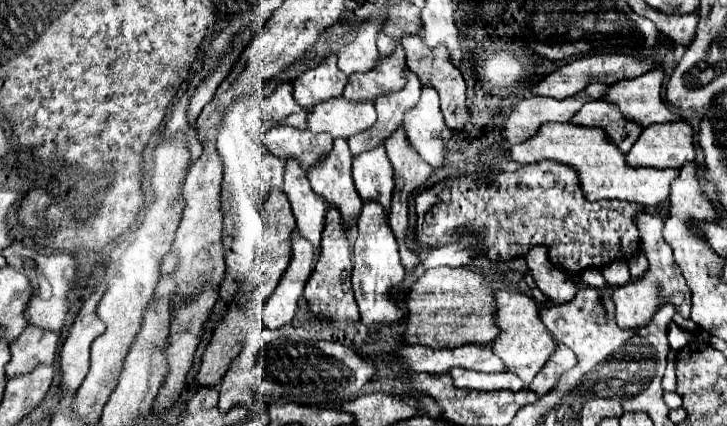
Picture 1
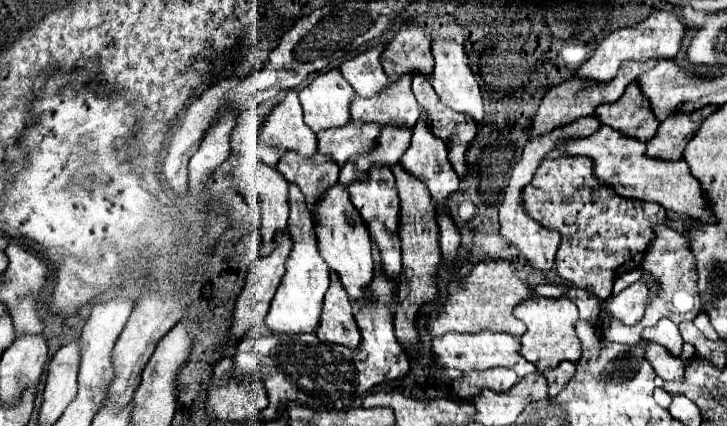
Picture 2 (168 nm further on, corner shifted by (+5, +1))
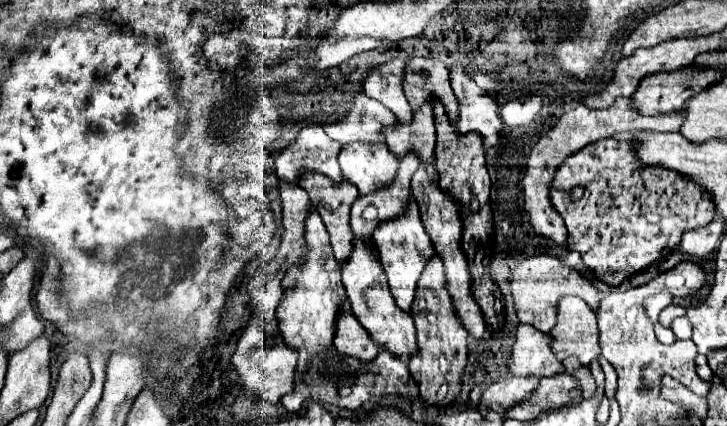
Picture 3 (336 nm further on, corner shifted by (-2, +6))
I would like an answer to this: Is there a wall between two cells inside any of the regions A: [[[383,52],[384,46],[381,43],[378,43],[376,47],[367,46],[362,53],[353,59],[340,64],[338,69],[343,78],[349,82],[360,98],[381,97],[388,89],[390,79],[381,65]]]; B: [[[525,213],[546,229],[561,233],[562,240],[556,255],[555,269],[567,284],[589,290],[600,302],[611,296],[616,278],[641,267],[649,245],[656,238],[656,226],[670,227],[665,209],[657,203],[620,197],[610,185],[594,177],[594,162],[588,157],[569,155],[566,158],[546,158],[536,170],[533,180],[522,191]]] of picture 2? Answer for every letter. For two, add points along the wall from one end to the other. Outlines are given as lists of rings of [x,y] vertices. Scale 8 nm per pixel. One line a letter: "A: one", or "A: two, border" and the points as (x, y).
A: one
B: one

